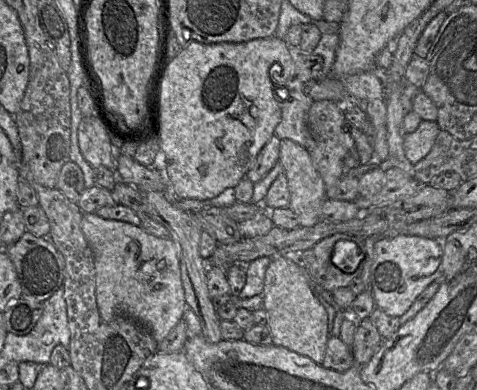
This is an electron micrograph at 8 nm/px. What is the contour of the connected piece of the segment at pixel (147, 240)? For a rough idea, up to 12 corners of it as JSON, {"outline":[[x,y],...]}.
{"outline":[[84,213],[99,314],[159,344],[186,310],[171,239]]}

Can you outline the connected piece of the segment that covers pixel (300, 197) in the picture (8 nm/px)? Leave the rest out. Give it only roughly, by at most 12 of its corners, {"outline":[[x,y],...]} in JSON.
{"outline":[[280,143],[290,209],[300,227],[321,220],[324,181],[309,152]]}

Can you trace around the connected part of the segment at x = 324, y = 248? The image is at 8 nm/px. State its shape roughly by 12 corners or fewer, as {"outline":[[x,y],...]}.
{"outline":[[334,234],[300,253],[311,282],[333,292],[349,287],[364,262],[346,274],[331,263],[335,243],[353,241],[363,252],[365,238]]}

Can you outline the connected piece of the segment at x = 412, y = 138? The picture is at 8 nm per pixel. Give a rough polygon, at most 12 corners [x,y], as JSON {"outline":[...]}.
{"outline":[[422,120],[405,134],[403,149],[413,165],[430,152],[439,131]]}

